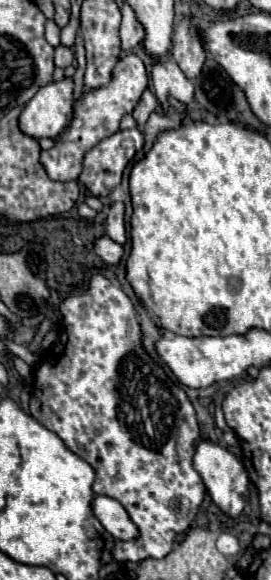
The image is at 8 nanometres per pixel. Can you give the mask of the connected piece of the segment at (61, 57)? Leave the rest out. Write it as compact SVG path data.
M58 45L56 53L54 53L54 63L56 63L56 67L62 67L62 69L68 67L68 65L72 65L74 63L74 51L68 49L68 47Z

